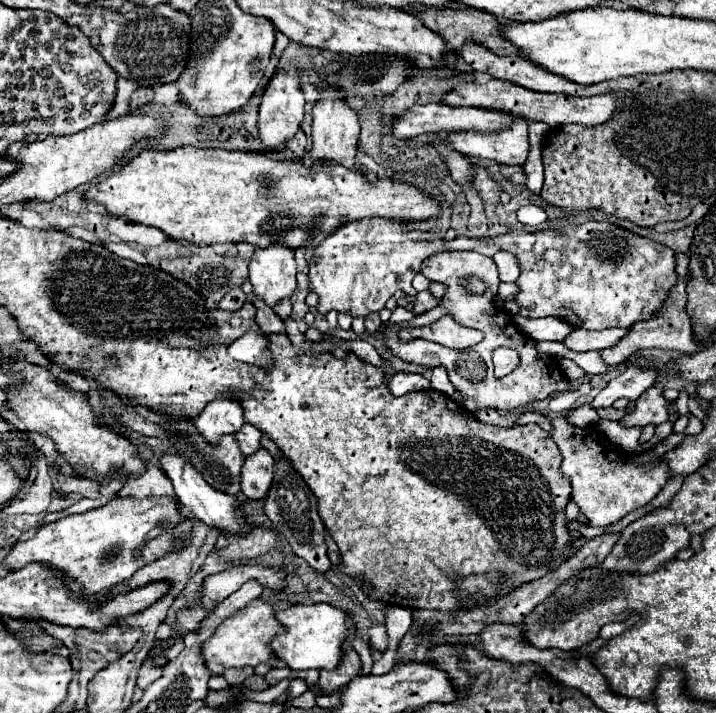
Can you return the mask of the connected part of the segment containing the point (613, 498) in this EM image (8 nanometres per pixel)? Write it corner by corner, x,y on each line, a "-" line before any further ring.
566,417
552,419
552,425
554,431
550,435
564,457
562,473
572,481
572,501
588,517
588,525
608,527
620,521
626,513
644,507
666,485
668,471
662,457
648,465
632,465
630,455
620,455
616,445
594,429
594,425
572,427
566,423

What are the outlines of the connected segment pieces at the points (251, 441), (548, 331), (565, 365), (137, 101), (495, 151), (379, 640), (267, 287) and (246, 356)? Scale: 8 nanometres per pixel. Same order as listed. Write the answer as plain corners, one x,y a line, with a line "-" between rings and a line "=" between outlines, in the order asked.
244,423
242,431
238,431
238,433
236,433
236,439
238,439
240,449
242,449
242,453
244,453
246,457
254,455
254,453
262,447
262,445
260,445
262,431
258,431
256,427
252,427
252,425
248,425
248,423
=
514,315
516,325
520,331
524,331
534,341
564,341
576,327
570,323
564,323
560,317
546,317
546,319
520,319
520,315
=
562,358
562,361
560,361
560,367
562,367
562,373
568,377
568,379
582,379
586,373
574,363
574,361
570,361
570,359
=
141,86
131,95
131,102
140,107
151,102
153,97
154,93
152,89
=
516,117
510,127
504,131
494,131
494,133
478,133
478,131
440,131
432,135
420,135
416,139
410,139
410,147
424,147
424,145
434,145
434,143
446,143
450,149
470,155
470,157
484,157
484,159
494,159
504,165
524,165
530,145
528,145
528,123
526,119
=
374,623
366,631
366,639
368,639
368,645
370,645
372,653
384,653
388,649
388,633
386,633
384,625
376,625
=
282,243
264,249
256,247
250,259
250,281
254,285
254,295
264,299
270,307
290,297
296,289
294,251
=
248,331
244,337
236,339
228,347
228,355
238,361
258,365
264,369
272,365
270,351
268,351
268,339
264,335
258,335
256,331

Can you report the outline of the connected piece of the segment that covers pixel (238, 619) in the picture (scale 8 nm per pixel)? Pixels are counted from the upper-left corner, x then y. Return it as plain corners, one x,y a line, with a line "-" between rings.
256,599
248,603
248,607
234,611
226,621
222,621
214,635
202,643
202,657
212,677
222,675
226,669
242,669
242,667
256,667
260,663
266,663
272,655
272,649
268,643
282,631
282,627
274,619
274,603

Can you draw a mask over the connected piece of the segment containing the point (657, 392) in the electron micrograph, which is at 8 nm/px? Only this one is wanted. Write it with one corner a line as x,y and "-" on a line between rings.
650,387
648,391
644,391
644,395
640,395
640,399
636,399
636,411
626,415
620,423
624,427
644,427
648,423
658,425
670,419
668,411
666,411
666,399
662,397
662,387

